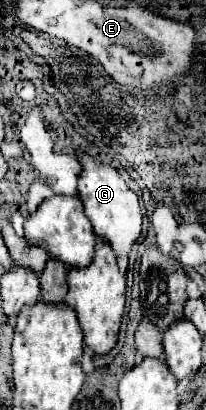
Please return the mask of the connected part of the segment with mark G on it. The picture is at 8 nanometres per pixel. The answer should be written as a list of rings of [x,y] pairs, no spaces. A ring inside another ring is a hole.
[[[77,153],[79,163],[83,165],[83,173],[79,175],[79,199],[85,205],[85,215],[91,221],[91,227],[95,231],[95,235],[109,243],[113,253],[117,255],[117,259],[121,255],[127,255],[133,247],[133,243],[141,237],[143,231],[143,223],[141,223],[141,207],[139,207],[139,199],[137,195],[125,185],[125,181],[119,177],[119,173],[105,165],[95,161],[91,155],[87,153]]]

